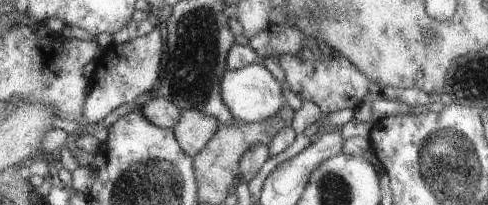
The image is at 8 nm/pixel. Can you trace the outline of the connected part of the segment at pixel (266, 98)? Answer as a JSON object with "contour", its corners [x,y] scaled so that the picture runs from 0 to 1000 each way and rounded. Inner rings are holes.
{"contour":[[[520,302],[496,337],[465,341],[457,376],[457,483],[473,527],[475,561],[502,595],[539,595],[570,561],[590,498],[578,463],[578,405],[557,376],[557,356],[537,317]]]}

